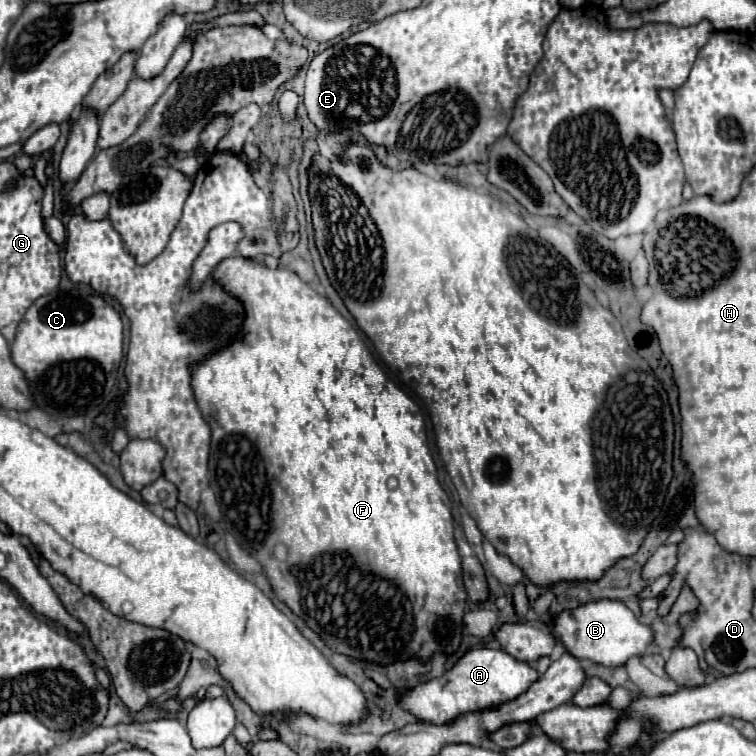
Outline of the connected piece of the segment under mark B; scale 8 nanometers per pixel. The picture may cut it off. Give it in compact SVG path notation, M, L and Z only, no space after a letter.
M599 600L579 606L569 612L561 612L553 620L553 632L573 656L603 664L607 668L623 666L629 658L645 654L655 640L655 632L649 624L641 622L623 602Z

